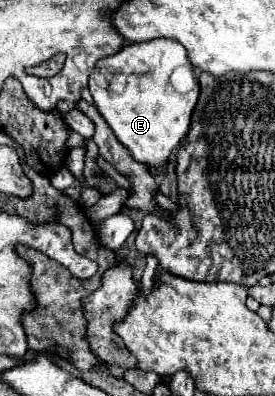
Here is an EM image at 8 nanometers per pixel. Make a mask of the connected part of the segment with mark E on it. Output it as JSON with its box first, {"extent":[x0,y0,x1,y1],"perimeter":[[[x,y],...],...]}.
{"extent":[88,39,198,165],"perimeter":[[[176,39],[148,41],[148,73],[124,73],[130,69],[144,69],[144,61],[136,47],[132,49],[132,65],[128,65],[126,53],[130,51],[120,51],[120,61],[118,55],[100,59],[90,73],[88,89],[96,109],[112,127],[118,141],[132,153],[132,157],[146,165],[162,165],[170,153],[180,147],[188,133],[190,115],[198,101],[198,85],[188,93],[178,93],[170,85],[170,75],[176,67],[190,67],[186,49]]]}

